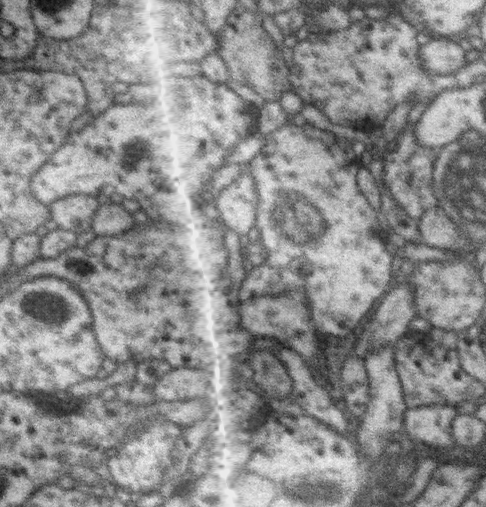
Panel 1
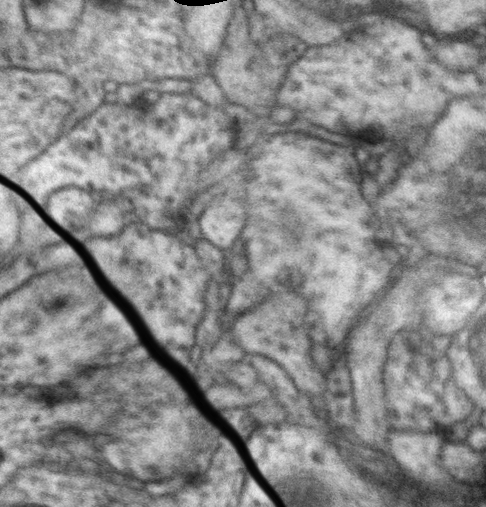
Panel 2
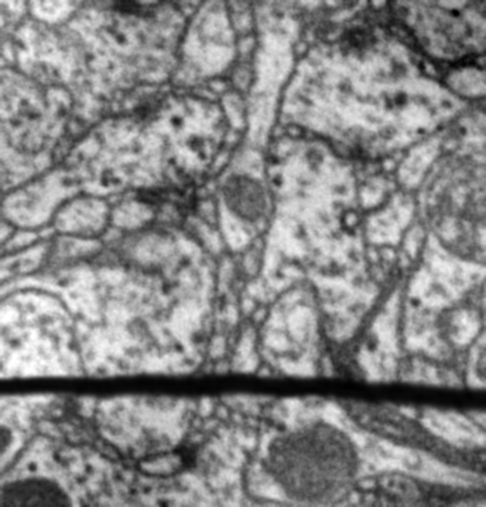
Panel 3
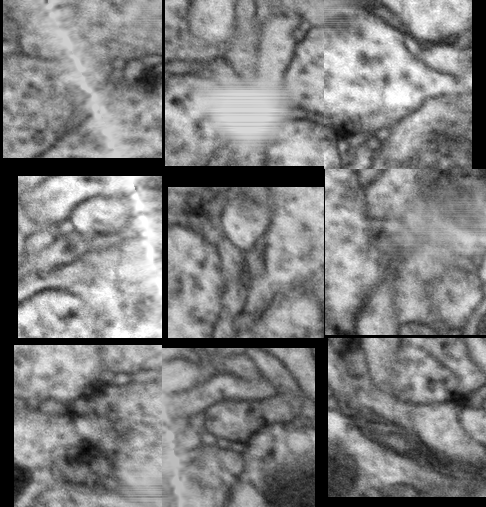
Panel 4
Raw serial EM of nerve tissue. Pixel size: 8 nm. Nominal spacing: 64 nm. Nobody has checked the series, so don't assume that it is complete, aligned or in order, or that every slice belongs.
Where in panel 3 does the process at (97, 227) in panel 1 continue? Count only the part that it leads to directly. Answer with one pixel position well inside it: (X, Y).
(131, 215)

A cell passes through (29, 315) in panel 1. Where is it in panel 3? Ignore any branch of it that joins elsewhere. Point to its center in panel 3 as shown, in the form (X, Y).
(25, 356)

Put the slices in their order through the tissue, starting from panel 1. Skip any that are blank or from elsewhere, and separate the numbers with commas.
1, 2, 4, 3

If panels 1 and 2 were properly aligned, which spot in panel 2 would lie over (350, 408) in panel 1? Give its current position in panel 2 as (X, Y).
(333, 418)

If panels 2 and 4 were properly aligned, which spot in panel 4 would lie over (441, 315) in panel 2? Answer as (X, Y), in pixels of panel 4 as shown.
(447, 311)

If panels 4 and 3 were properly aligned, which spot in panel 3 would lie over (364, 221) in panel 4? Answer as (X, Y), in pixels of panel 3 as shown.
(365, 248)

